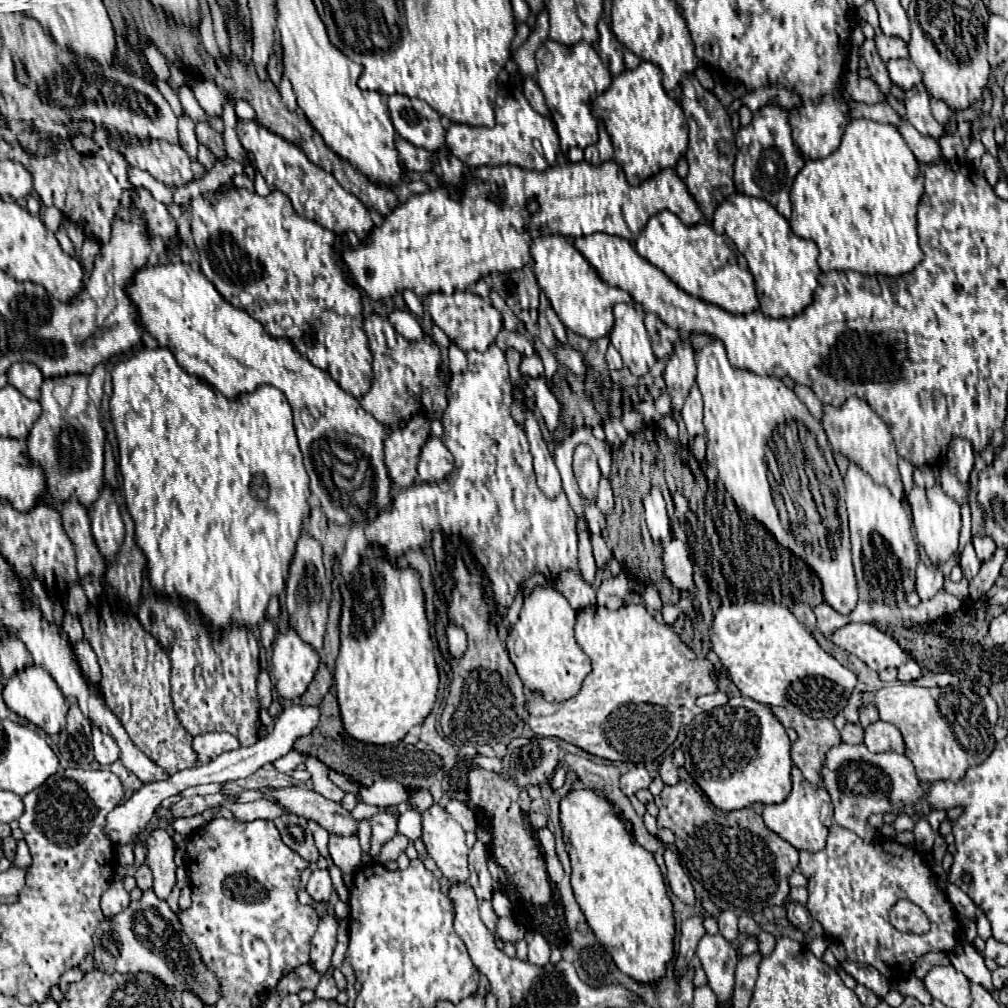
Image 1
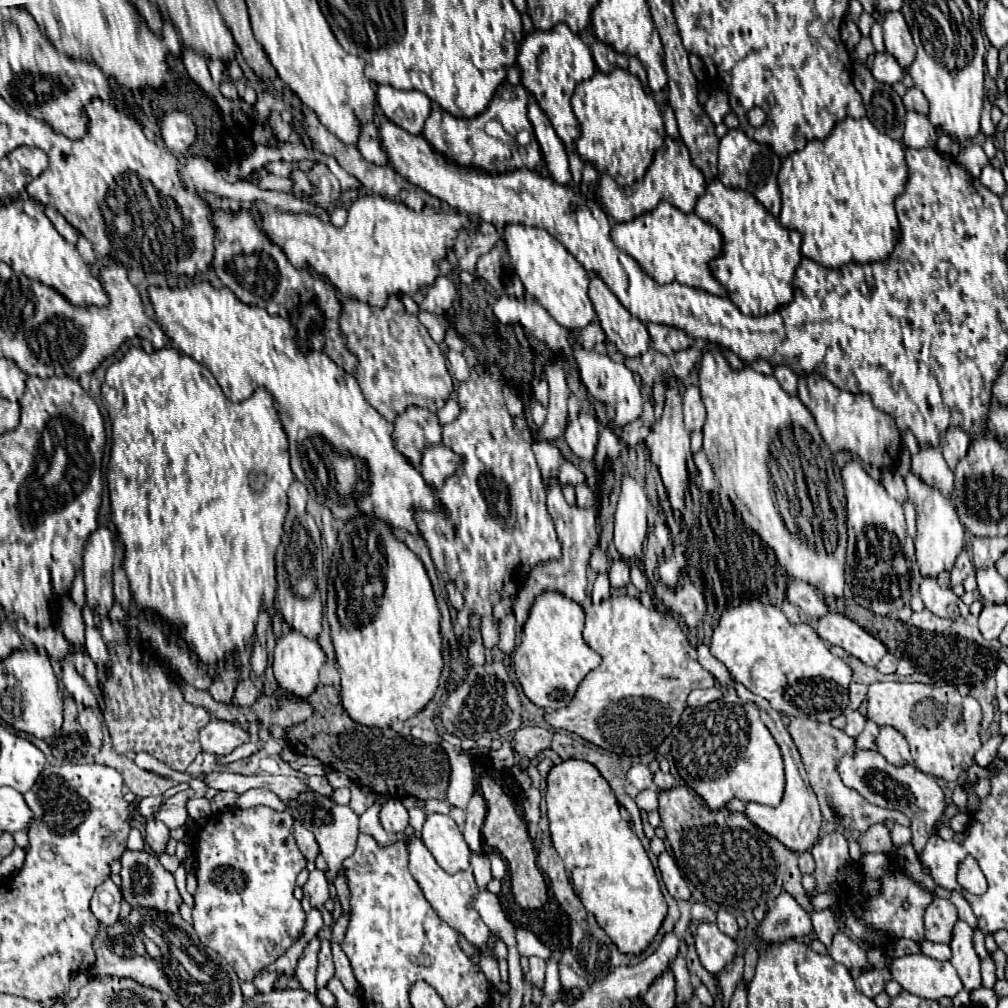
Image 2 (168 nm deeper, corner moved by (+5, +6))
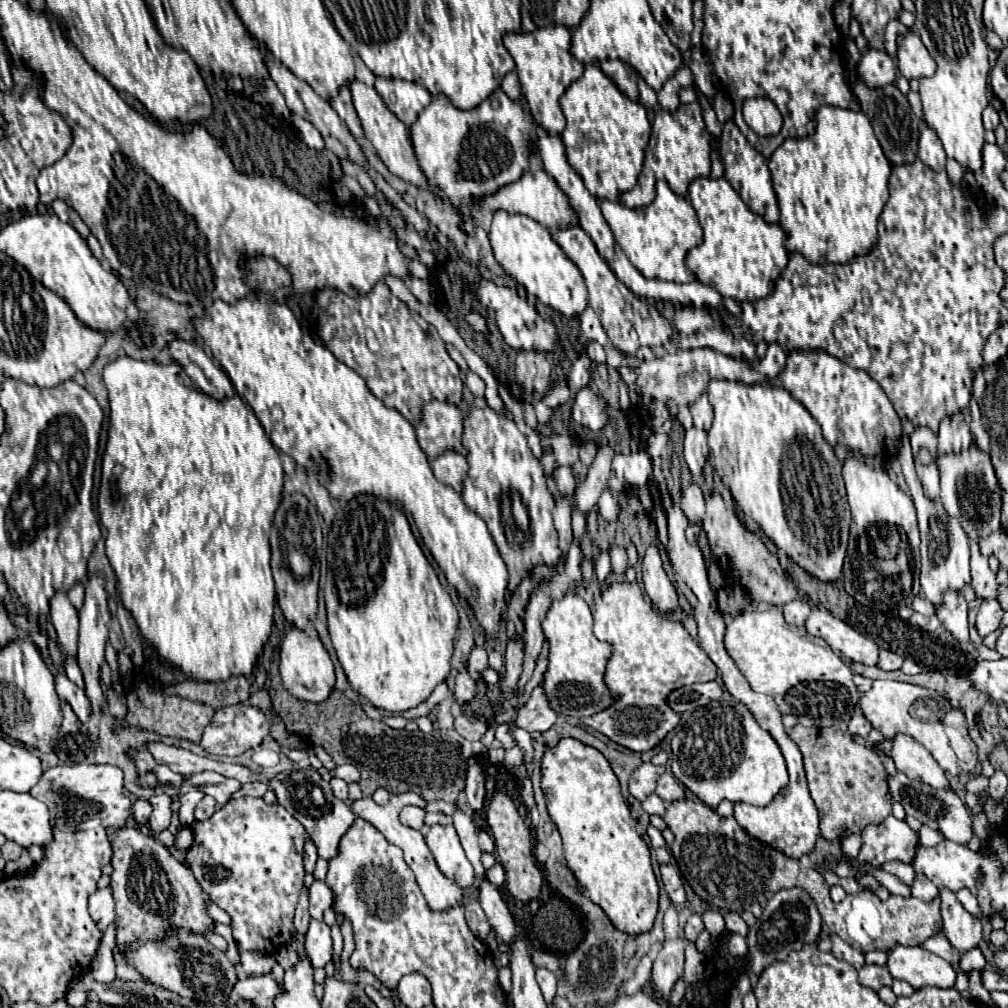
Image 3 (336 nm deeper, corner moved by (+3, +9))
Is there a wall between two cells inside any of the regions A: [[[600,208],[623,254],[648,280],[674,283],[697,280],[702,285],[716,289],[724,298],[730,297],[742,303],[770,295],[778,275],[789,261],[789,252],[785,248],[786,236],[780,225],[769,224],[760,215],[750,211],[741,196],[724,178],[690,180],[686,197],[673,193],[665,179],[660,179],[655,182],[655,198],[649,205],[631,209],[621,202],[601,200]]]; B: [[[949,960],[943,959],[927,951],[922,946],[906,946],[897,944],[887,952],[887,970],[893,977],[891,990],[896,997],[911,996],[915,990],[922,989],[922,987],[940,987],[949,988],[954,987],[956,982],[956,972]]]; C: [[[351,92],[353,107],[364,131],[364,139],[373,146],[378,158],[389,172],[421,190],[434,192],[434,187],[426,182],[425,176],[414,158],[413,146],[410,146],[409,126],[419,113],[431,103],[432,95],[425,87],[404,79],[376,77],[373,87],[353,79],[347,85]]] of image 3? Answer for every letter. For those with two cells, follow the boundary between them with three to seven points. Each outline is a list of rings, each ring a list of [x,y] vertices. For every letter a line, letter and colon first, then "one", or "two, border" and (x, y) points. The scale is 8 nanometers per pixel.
A: two, border (687, 197), (701, 227), (700, 242), (684, 254), (686, 269), (696, 279)
B: two, border (893, 980), (895, 978), (904, 980), (916, 989)
C: two, border (374, 86), (384, 104), (407, 127)

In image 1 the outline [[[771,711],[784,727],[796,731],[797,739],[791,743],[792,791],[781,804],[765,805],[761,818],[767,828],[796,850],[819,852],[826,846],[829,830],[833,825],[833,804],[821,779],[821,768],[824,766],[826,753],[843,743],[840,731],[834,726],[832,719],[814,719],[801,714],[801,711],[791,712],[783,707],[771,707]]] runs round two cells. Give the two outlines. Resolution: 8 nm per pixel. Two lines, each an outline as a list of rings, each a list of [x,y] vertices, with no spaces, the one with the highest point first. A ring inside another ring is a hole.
[[[771,707],[771,711],[776,719],[780,719],[784,727],[790,727],[796,731],[797,739],[791,743],[793,765],[798,766],[808,782],[824,787],[823,779],[821,779],[821,768],[824,766],[826,753],[835,748],[836,745],[843,743],[840,731],[834,726],[832,719],[814,719],[801,714],[801,711],[791,712],[783,707]]]
[[[798,766],[791,768],[792,791],[781,804],[765,805],[761,813],[767,828],[778,834],[782,840],[794,846],[796,850],[819,852],[824,849],[828,833],[833,825],[833,804],[828,791],[806,780]]]

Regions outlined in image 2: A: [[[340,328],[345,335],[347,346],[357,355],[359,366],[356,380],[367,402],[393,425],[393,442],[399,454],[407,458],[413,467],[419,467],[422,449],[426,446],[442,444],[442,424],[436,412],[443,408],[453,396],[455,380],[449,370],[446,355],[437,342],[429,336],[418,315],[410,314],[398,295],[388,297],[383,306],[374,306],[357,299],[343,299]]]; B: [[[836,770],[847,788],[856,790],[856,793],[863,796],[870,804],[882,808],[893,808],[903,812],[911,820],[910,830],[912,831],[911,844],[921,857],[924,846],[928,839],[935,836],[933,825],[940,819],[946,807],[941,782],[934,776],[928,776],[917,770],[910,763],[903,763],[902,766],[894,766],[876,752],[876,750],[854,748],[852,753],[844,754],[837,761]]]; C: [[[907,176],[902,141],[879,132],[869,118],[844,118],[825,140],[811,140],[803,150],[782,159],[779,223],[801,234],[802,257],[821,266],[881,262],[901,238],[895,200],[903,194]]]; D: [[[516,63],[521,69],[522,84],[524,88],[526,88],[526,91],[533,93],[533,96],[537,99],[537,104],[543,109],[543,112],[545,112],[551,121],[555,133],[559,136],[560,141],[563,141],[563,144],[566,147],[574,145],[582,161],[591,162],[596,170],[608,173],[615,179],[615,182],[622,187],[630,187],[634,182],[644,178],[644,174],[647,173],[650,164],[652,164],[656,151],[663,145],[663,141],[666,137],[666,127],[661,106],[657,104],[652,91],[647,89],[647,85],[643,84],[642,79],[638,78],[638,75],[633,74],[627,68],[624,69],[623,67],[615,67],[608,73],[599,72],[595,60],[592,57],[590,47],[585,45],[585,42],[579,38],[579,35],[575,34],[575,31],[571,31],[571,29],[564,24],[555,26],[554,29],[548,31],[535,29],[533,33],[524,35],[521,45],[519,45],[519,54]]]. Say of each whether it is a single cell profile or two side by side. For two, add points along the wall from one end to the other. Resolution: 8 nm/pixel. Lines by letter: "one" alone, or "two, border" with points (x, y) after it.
A: two, border (435, 413), (419, 405), (411, 404), (392, 423)
B: one
C: one
D: two, border (598, 71), (589, 79), (581, 81), (570, 97), (570, 105), (580, 129), (574, 145)

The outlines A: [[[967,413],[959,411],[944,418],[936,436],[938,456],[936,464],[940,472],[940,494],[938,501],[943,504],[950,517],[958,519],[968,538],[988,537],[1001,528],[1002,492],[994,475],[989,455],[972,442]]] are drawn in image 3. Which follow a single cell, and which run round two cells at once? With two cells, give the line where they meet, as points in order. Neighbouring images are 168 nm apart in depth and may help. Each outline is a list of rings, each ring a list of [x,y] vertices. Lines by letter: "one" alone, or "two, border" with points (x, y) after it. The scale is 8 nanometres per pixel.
A: two, border (972, 444), (965, 446), (956, 453), (938, 454)

